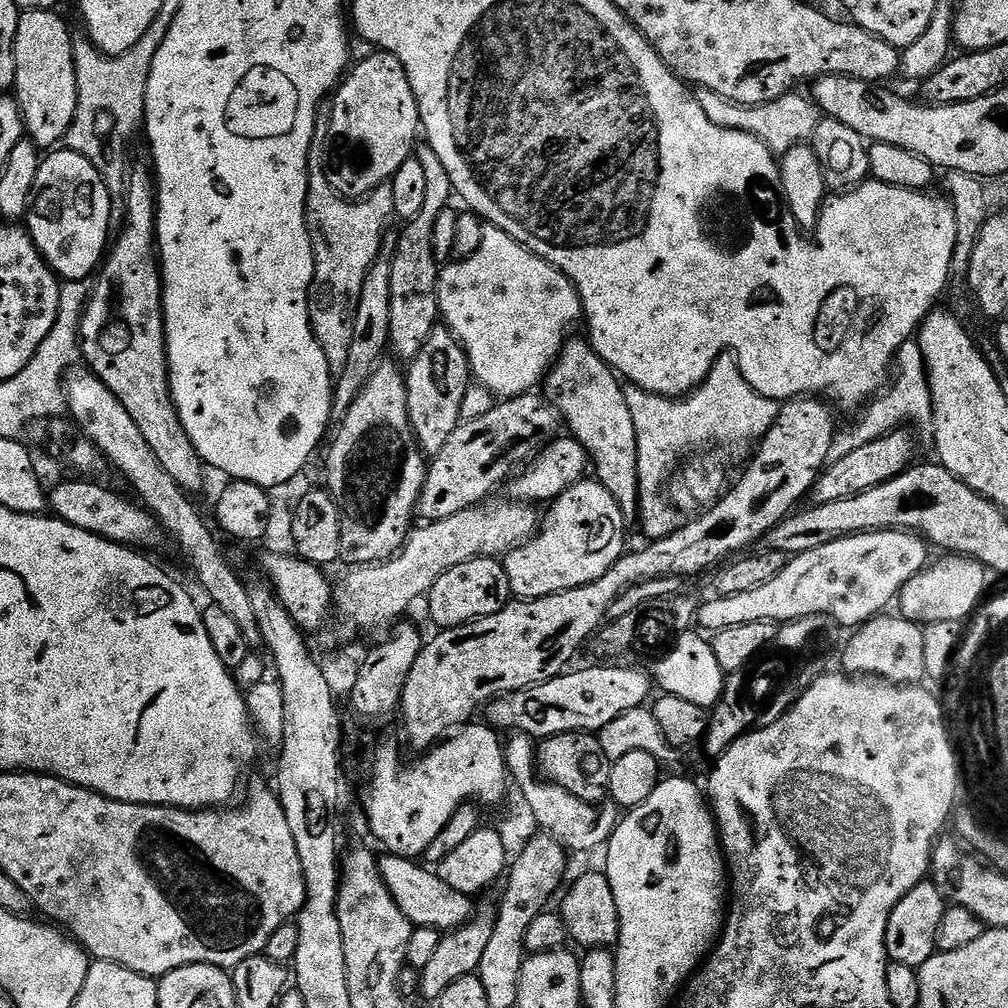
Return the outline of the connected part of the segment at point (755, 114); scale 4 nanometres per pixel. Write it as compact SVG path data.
M696 88L694 98L702 106L702 114L714 124L738 130L758 138L773 154L783 154L794 146L808 142L818 126L822 113L807 95L789 94L765 104L735 104L705 88Z

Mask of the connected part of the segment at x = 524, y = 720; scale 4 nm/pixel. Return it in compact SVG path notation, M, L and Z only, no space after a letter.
M584 668L581 672L565 671L555 676L553 680L547 680L541 684L531 684L529 688L523 688L517 692L507 692L486 705L487 723L497 730L505 730L512 734L523 734L533 738L545 736L557 736L567 732L590 732L598 734L618 714L626 714L626 710L645 707L649 703L654 692L654 680L640 668Z

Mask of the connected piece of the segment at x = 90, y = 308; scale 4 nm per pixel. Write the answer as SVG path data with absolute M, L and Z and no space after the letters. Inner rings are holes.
M136 168L133 172L131 169L127 173L126 191L122 196L124 229L117 240L115 237L111 241L91 281L88 302L84 306L84 313L80 315L80 351L82 360L89 364L85 365L92 375L98 377L114 393L122 406L126 406L126 414L134 418L138 430L142 430L142 438L150 442L150 450L154 450L158 462L162 462L162 470L166 470L166 474L174 478L182 491L195 494L204 488L206 465L194 450L182 426L168 385L168 351L164 345L164 285L160 278L156 246L156 185L153 173L145 168Z

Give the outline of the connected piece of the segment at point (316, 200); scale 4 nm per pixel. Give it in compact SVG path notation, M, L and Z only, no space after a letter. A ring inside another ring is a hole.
M312 154L308 157L308 204L304 208L304 217L308 219L308 231L312 234L312 249L314 250L314 278L312 286L308 289L308 317L312 323L312 333L316 335L316 340L320 344L320 351L326 354L326 362L330 366L333 374L339 374L342 370L346 370L346 358L350 355L350 341L354 335L354 314L358 310L358 298L362 298L362 282L366 280L368 267L375 262L380 255L380 245L384 243L384 233L389 227L388 219L393 219L392 210L392 185L391 183L378 186L375 192L370 193L367 198L345 198L337 194L330 186L330 182L326 182L326 174L324 173L324 161L319 155Z

